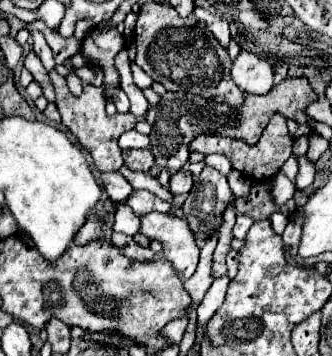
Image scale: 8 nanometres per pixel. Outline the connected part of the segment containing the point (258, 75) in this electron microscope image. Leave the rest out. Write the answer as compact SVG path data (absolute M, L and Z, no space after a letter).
M242 50L232 60L232 78L242 92L252 92L252 94L266 94L274 86L272 66L262 62L260 56L248 50Z

